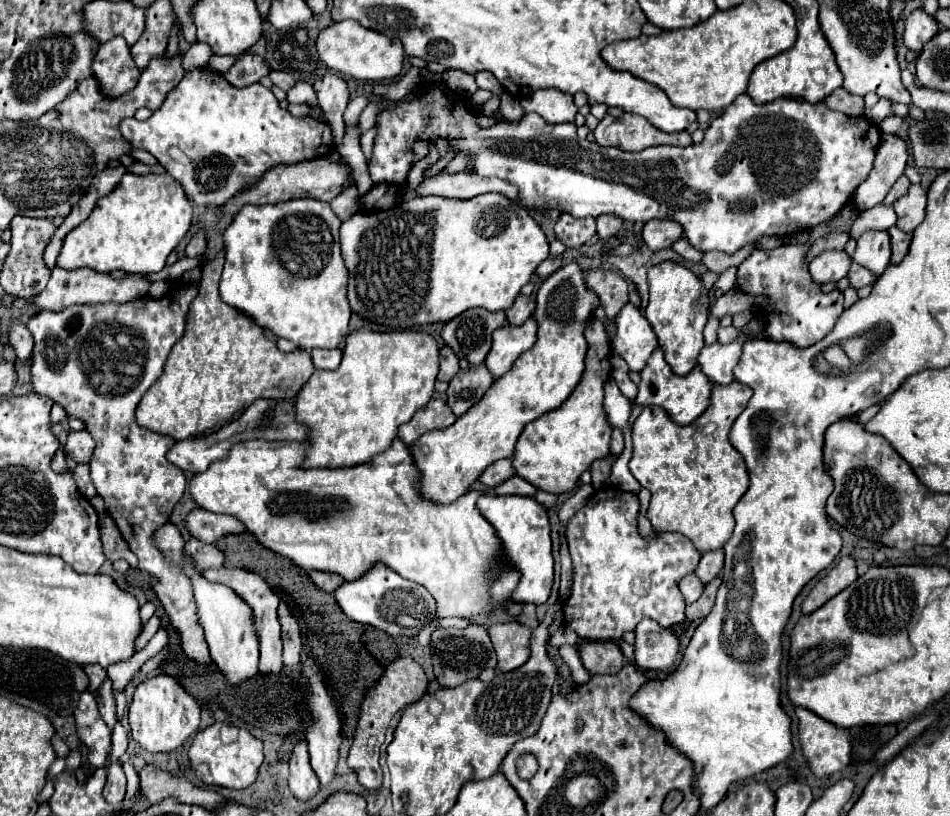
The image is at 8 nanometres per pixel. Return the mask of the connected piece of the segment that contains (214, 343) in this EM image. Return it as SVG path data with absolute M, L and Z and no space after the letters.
M224 248L214 260L202 266L202 282L198 296L192 300L186 318L184 336L174 344L170 358L166 360L162 376L152 384L136 408L136 422L152 432L168 434L174 440L188 440L216 432L230 420L234 420L244 408L248 408L256 398L290 398L296 396L304 382L312 376L314 364L310 354L304 350L280 352L274 342L264 336L264 330L252 322L246 314L240 314L234 306L220 302L218 280L224 266Z

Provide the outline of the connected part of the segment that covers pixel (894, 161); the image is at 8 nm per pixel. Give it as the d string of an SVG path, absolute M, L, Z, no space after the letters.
M882 134L882 142L874 160L870 176L856 188L854 202L860 208L872 208L884 200L890 186L904 172L908 160L906 140L894 134Z

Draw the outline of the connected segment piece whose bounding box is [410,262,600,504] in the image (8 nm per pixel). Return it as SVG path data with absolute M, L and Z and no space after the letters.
M570 262L570 264L562 266L560 270L556 270L552 276L548 276L542 282L542 286L536 292L536 310L534 310L534 318L538 324L536 344L514 362L510 372L506 372L502 378L498 378L488 388L484 398L476 406L472 406L472 410L468 410L468 414L462 414L448 428L424 434L410 448L418 470L422 472L422 490L424 490L424 494L428 494L430 500L446 502L446 504L458 500L462 494L468 492L468 488L480 478L480 474L492 462L510 458L514 454L516 440L526 424L540 418L542 414L558 408L574 392L574 388L578 386L578 382L584 374L584 358L588 352L588 342L586 342L584 330L588 328L588 320L594 316L594 310L598 306L600 306L600 300L596 298L596 294L592 294L588 290L588 284L584 282L584 270L580 268L578 262Z

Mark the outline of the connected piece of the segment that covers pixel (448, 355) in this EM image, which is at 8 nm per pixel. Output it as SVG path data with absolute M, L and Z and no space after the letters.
M444 346L440 350L440 372L438 372L438 380L450 382L452 376L458 372L458 356L454 354L454 350L450 350L450 346Z

